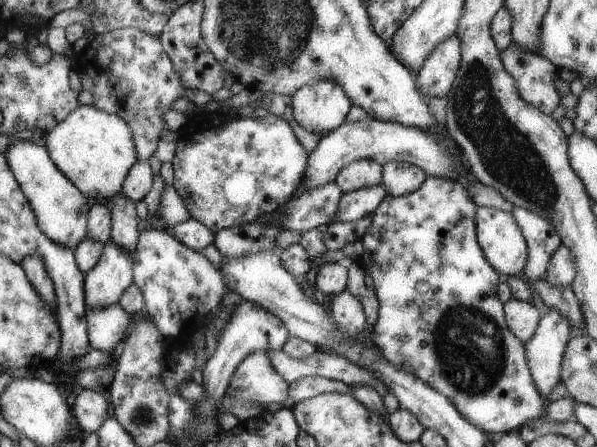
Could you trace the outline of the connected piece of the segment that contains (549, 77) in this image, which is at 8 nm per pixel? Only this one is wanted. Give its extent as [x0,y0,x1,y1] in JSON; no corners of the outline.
[499,43,561,115]

